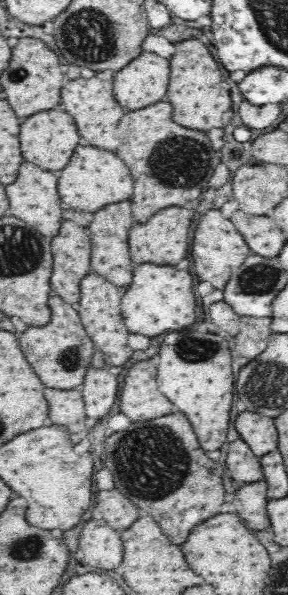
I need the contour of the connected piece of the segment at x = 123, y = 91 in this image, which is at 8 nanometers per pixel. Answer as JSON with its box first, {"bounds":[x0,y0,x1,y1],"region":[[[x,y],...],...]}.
{"bounds":[115,51,169,109],"region":[[[145,51],[115,73],[115,99],[127,109],[143,109],[151,103],[157,103],[167,95],[169,75],[169,61]]]}

